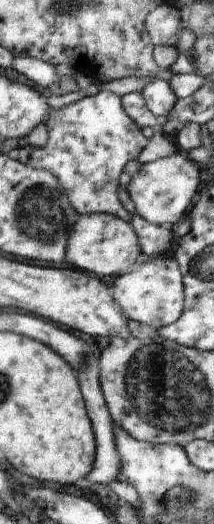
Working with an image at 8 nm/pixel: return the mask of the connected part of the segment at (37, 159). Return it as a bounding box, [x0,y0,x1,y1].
[18,91,147,221]

